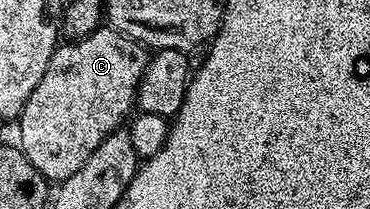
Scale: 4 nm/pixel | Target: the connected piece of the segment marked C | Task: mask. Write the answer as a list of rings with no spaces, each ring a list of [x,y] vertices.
[[[101,26],[81,40],[64,42],[57,47],[50,58],[50,66],[46,66],[46,74],[42,74],[42,82],[38,82],[38,86],[34,86],[34,94],[26,98],[26,106],[18,121],[18,147],[45,180],[59,182],[82,170],[86,158],[102,146],[111,132],[123,125],[120,123],[136,108],[136,91],[149,59],[150,52],[145,45],[123,36],[111,26]]]

